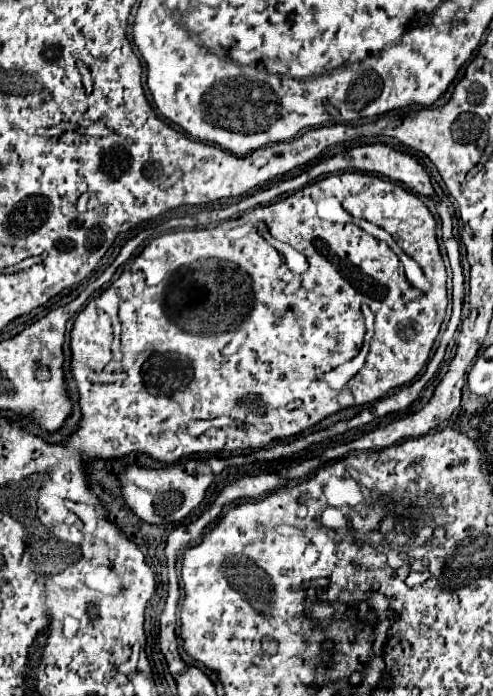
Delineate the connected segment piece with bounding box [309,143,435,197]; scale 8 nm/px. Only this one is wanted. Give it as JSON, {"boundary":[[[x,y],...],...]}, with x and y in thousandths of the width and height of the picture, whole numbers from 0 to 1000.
{"boundary":[[[761,205],[761,208],[732,208],[708,214],[700,218],[688,220],[669,228],[659,228],[649,234],[639,236],[627,244],[629,259],[643,257],[647,251],[659,251],[659,249],[684,249],[684,246],[736,246],[736,249],[765,249],[765,251],[777,251],[793,260],[809,260],[817,263],[826,272],[834,272],[838,277],[854,280],[854,283],[878,283],[882,274],[874,269],[874,260],[870,260],[870,251],[862,249],[862,243],[854,240],[848,228],[838,223],[826,223],[826,220],[801,216],[789,208],[777,208],[777,205]]]}

